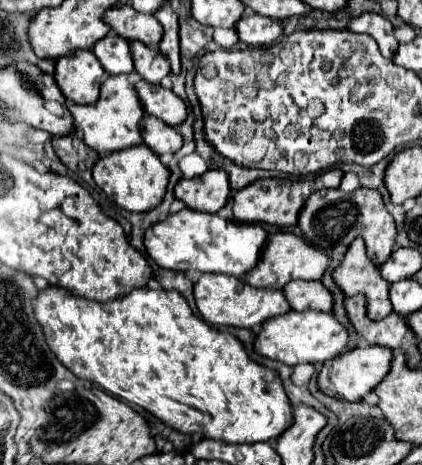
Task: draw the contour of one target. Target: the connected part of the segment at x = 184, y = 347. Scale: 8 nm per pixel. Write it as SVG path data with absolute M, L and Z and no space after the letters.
M50 285L34 297L34 315L44 329L46 343L56 359L78 379L100 385L106 393L134 403L168 427L224 443L274 441L292 425L292 405L278 373L254 363L244 345L226 331L212 329L198 319L178 291L134 289L118 301L90 301L76 297L58 285Z

